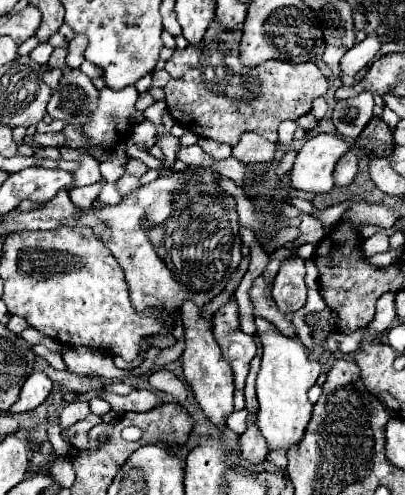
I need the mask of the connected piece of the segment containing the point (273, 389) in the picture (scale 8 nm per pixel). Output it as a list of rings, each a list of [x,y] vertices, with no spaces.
[[[255,319],[255,325],[257,335],[263,343],[263,359],[257,375],[257,425],[267,441],[269,451],[289,451],[303,439],[307,423],[311,419],[313,403],[307,399],[307,391],[321,375],[321,363],[309,361],[305,347],[291,337],[283,337],[269,321]]]

